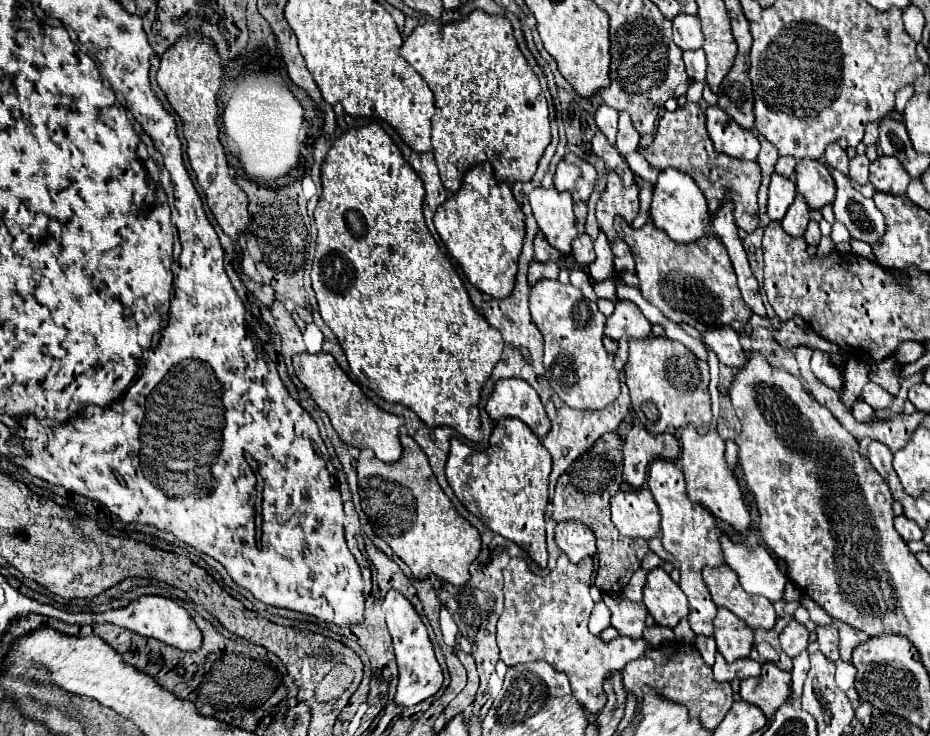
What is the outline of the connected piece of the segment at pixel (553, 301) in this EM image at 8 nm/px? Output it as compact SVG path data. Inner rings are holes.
M539 280L531 286L529 308L531 318L545 340L545 374L559 398L579 410L599 410L609 406L619 396L619 370L613 364L613 354L605 352L601 344L605 316L599 312L597 304L585 300L585 296L571 284Z

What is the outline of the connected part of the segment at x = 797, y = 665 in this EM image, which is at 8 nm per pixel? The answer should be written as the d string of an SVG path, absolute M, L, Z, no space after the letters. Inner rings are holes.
M805 650L805 652L801 652L801 654L797 654L797 656L793 658L793 670L791 670L791 674L793 674L793 686L791 686L791 688L793 688L793 696L791 696L789 702L799 700L801 684L803 684L807 672L809 672L809 652Z

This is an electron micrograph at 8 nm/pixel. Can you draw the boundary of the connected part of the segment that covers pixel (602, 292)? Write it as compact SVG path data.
M603 280L603 282L593 282L595 294L599 298L607 298L607 300L615 300L615 284L613 280Z

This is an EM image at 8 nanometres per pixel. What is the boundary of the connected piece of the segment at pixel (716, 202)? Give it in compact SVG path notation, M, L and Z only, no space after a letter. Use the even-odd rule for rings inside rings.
M687 102L685 106L677 108L675 112L665 112L657 124L655 138L651 146L637 150L651 168L675 168L681 172L687 172L699 190L707 198L709 214L711 218L717 214L725 198L733 200L733 218L739 228L745 232L753 232L757 228L757 190L761 186L761 168L757 162L745 162L745 160L733 160L729 156L721 156L715 148L713 142L709 140L709 134L705 130L705 110L695 104Z

